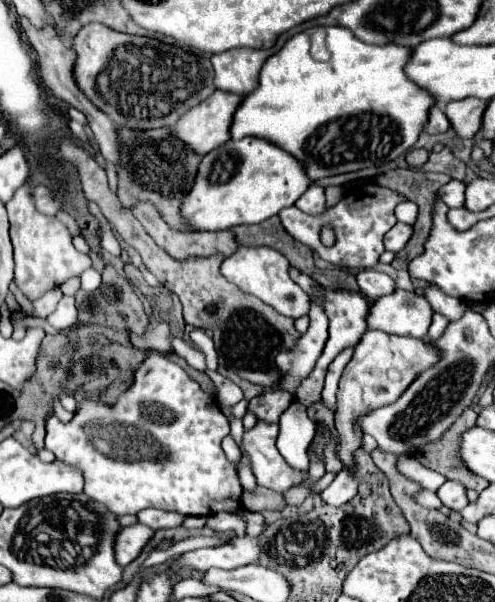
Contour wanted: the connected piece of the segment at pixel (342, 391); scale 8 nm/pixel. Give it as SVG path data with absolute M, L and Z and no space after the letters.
M366 331L360 343L354 347L354 357L344 369L338 389L338 409L336 409L336 431L340 435L340 459L352 465L352 453L360 447L362 433L356 429L356 419L368 409L388 405L404 393L404 389L414 381L414 377L428 369L436 361L436 349L424 339L388 335L384 331Z

